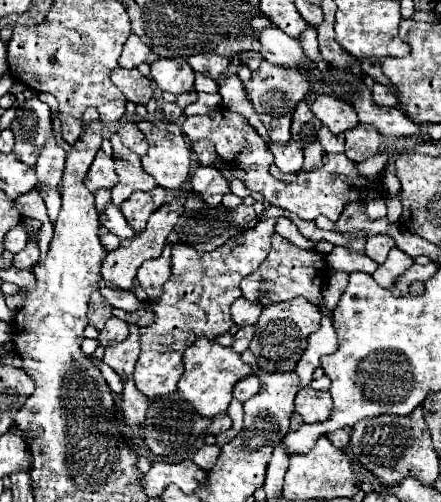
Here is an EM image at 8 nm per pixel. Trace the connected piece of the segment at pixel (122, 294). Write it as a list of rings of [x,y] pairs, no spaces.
[[[102,280],[102,284],[98,284],[98,290],[102,292],[102,296],[106,296],[106,302],[114,308],[122,308],[126,312],[136,312],[144,308],[144,302],[140,302],[130,290],[114,288],[108,280]]]

